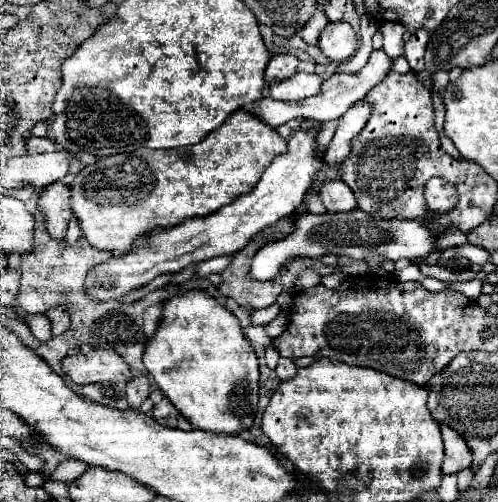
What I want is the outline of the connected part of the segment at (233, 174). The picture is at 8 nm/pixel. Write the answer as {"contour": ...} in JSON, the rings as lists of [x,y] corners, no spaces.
{"contour":[[[246,110],[234,112],[220,128],[212,130],[204,142],[168,148],[168,150],[150,150],[138,148],[132,154],[108,156],[98,160],[92,166],[86,166],[72,184],[72,210],[80,220],[84,238],[96,248],[106,252],[128,252],[132,244],[152,232],[154,228],[170,228],[188,218],[206,216],[220,210],[224,204],[230,204],[236,196],[252,192],[256,188],[264,168],[274,160],[274,156],[286,152],[286,140],[278,136],[274,128],[258,120]]]}

